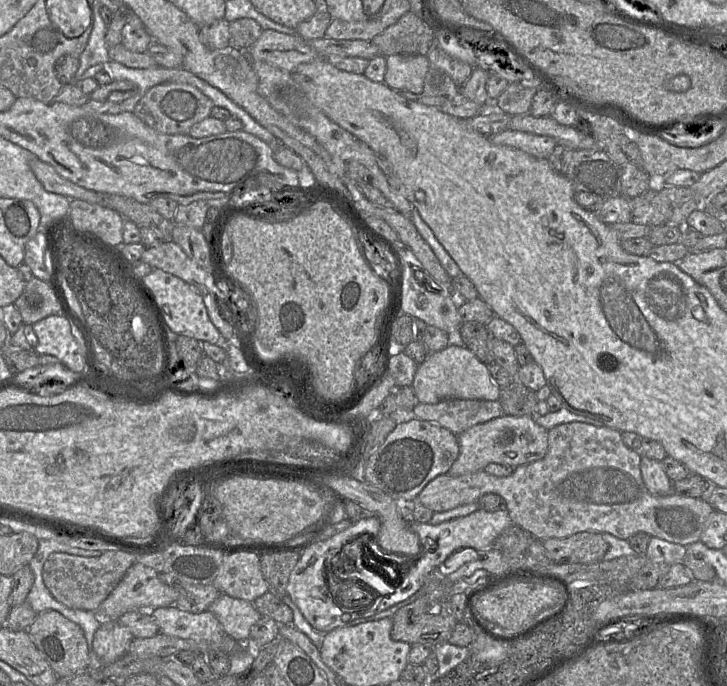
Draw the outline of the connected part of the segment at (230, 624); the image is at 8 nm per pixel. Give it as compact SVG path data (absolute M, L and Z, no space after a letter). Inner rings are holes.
M220 594L208 611L216 616L226 634L238 643L248 641L251 627L262 617L253 602L227 594Z

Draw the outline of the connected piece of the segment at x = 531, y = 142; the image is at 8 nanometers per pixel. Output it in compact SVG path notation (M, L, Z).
M511 129L487 137L493 144L514 147L536 158L548 159L557 145L556 140L550 136Z

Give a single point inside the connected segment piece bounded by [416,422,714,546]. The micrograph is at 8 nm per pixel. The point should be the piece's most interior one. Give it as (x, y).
(589, 480)

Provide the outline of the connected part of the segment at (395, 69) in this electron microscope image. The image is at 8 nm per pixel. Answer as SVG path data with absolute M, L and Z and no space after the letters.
M392 54L386 57L384 83L395 91L420 93L430 68L427 56Z

